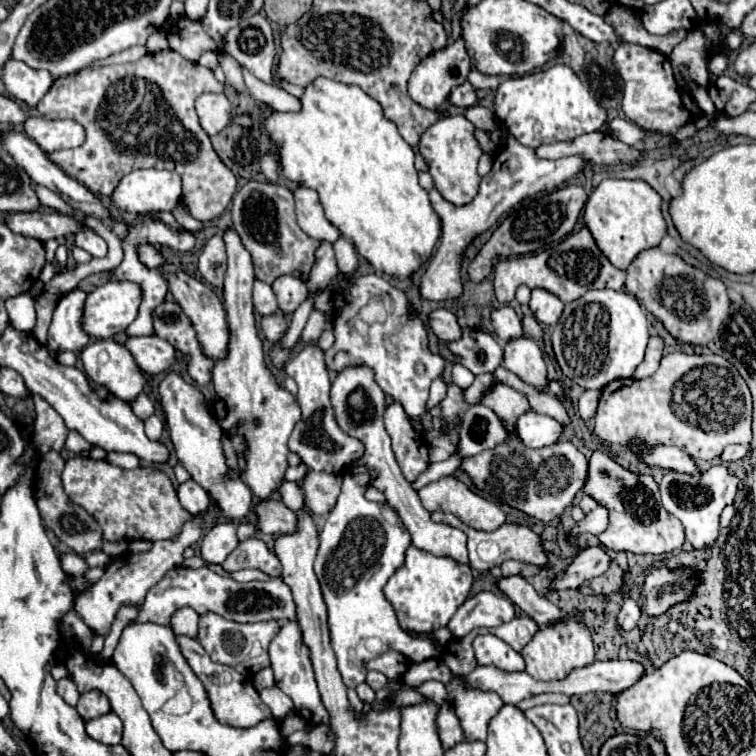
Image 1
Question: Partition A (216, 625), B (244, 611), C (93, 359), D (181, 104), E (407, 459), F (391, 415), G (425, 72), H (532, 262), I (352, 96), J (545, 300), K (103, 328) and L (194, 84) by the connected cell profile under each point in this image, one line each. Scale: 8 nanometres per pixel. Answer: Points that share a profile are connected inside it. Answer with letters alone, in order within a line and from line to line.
A
B
C
D L
E F
G
H
I
J
K

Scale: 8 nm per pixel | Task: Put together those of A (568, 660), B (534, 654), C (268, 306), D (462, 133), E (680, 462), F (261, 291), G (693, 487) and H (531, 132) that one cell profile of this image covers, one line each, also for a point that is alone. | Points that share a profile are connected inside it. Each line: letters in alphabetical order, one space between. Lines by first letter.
A B
C F
D
E
G
H

